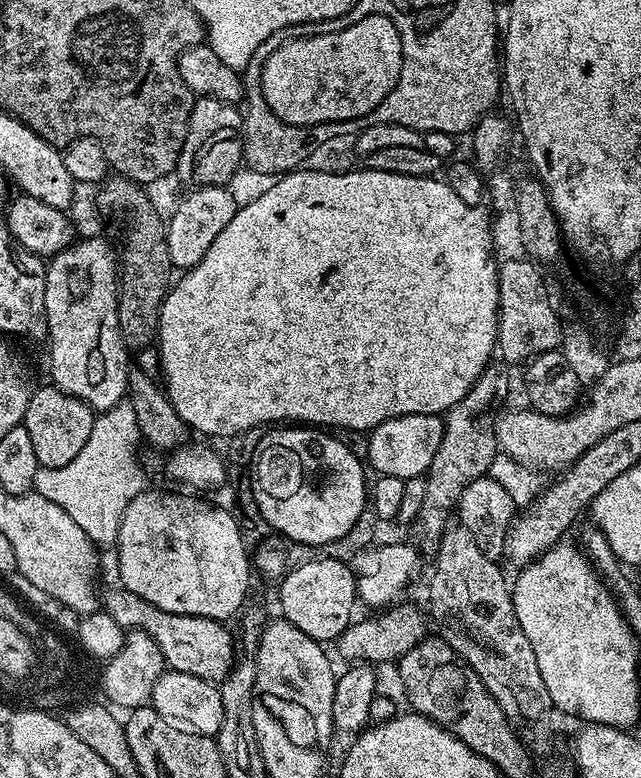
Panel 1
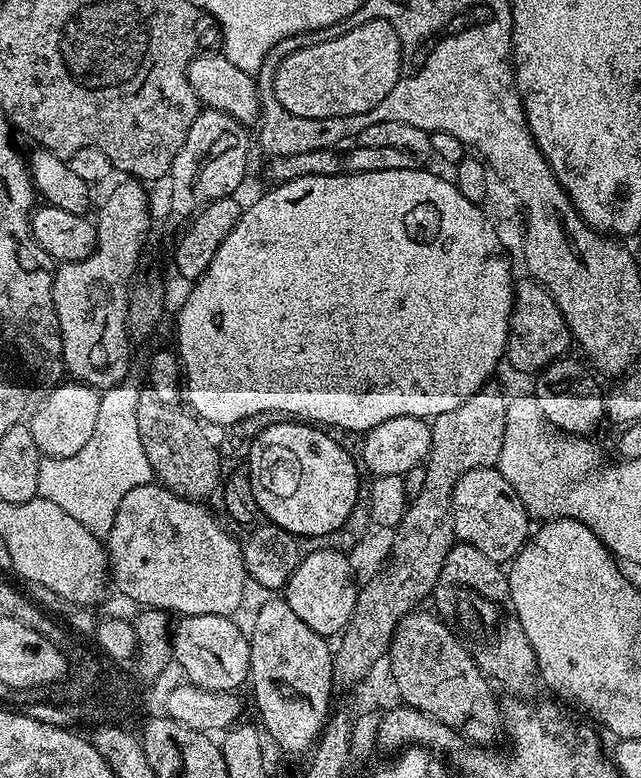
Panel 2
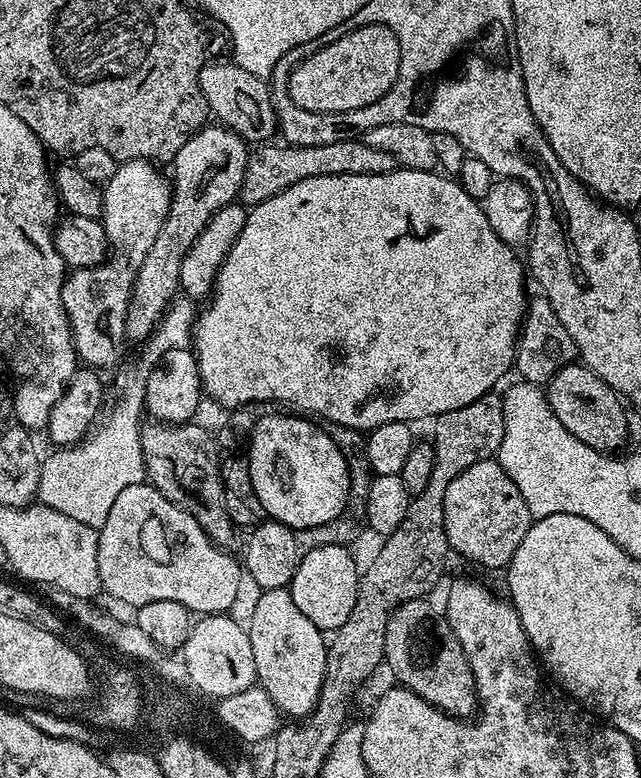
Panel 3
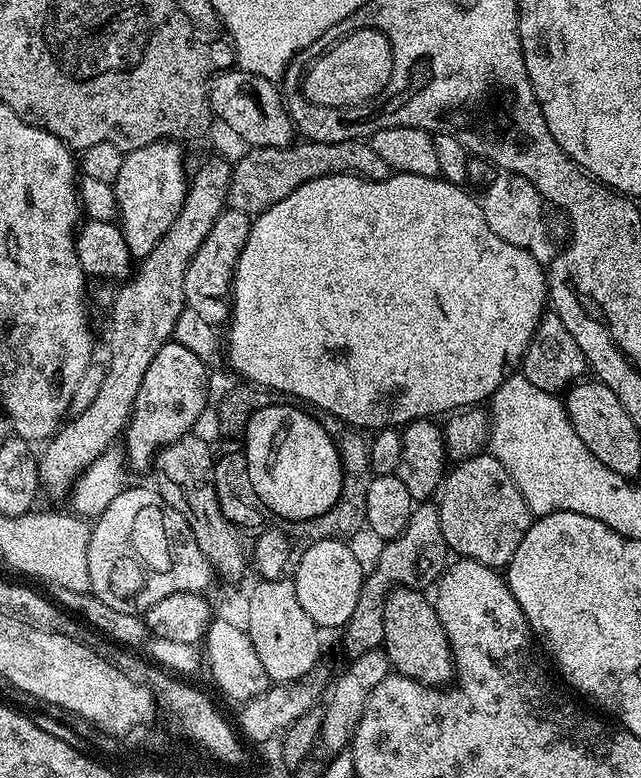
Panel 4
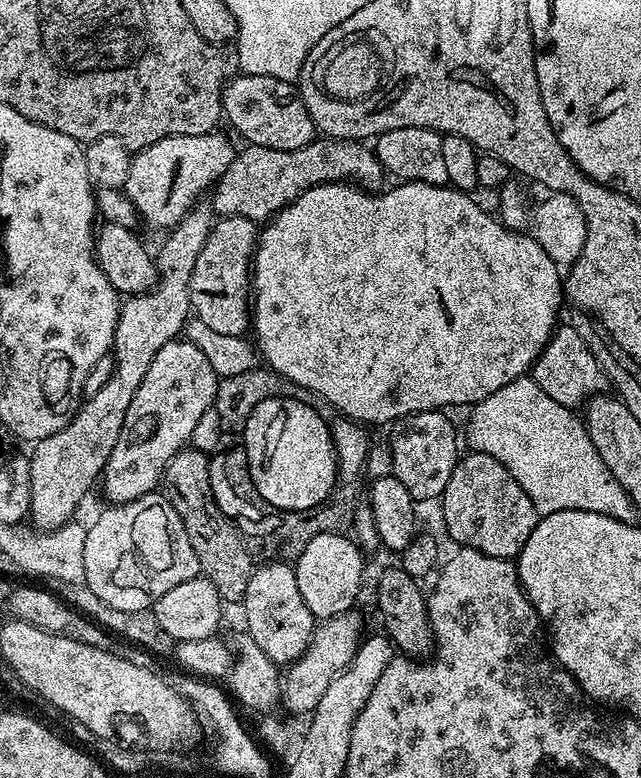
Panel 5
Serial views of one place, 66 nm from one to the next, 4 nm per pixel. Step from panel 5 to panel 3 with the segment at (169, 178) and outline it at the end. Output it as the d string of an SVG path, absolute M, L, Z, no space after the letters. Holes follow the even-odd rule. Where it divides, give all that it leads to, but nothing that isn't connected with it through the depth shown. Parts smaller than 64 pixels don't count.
M126 160L117 163L114 178L103 185L104 215L110 255L103 264L93 268L69 271L64 278L64 309L72 327L72 338L77 357L84 360L89 369L115 369L120 351L126 345L124 326L128 302L132 297L132 283L136 281L146 253L154 246L162 222L166 222L168 207L172 201L172 189L167 175L164 176L151 160Z

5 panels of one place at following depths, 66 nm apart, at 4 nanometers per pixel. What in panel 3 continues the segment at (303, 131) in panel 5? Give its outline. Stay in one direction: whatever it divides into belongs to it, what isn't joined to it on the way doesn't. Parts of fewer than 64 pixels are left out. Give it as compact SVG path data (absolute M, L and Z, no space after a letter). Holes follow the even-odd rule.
M234 62L228 64L205 63L200 72L202 94L208 103L208 111L216 116L223 127L235 132L241 140L253 142L268 142L273 135L277 135L276 111L272 105L272 93L267 79L255 77L247 70L242 70Z

